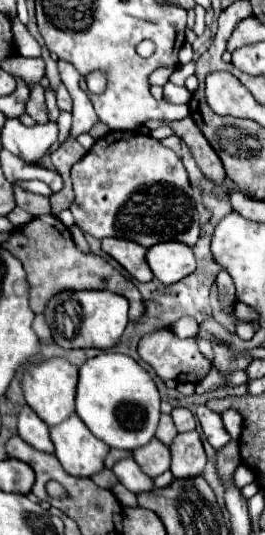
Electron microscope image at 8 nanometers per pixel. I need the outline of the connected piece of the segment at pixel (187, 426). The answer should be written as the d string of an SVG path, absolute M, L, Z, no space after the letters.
M175 407L173 413L171 413L173 421L175 421L175 427L177 431L193 431L195 429L195 421L193 421L193 413L189 409L183 409L183 407Z

